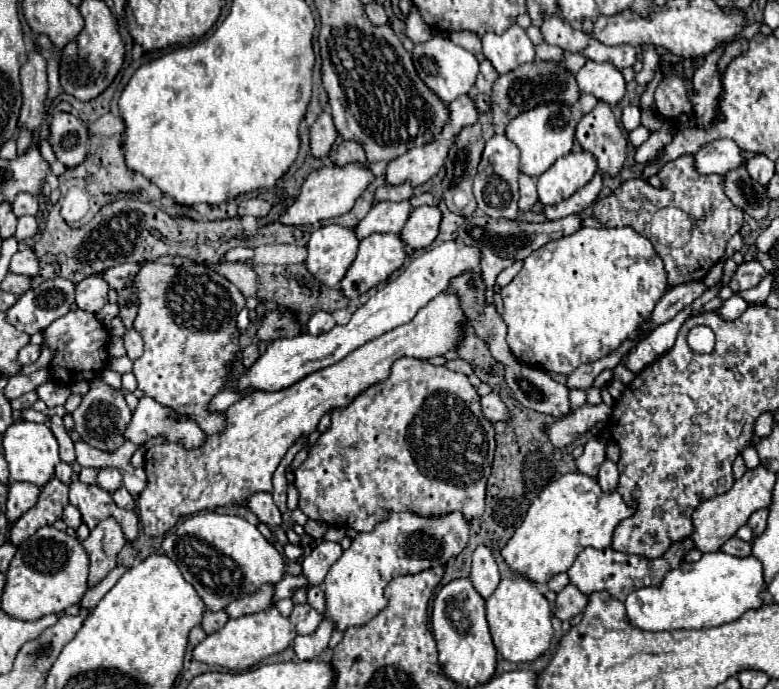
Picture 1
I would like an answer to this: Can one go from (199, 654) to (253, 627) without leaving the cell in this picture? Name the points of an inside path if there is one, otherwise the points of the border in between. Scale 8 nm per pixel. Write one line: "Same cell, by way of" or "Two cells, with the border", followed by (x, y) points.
Same cell, by way of (241, 651), (245, 626)

